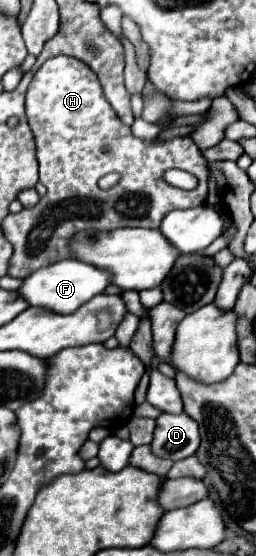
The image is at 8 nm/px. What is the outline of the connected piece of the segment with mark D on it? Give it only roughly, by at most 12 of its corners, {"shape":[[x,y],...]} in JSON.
{"shape":[[186,413],[156,419],[152,453],[180,461],[200,447]]}

